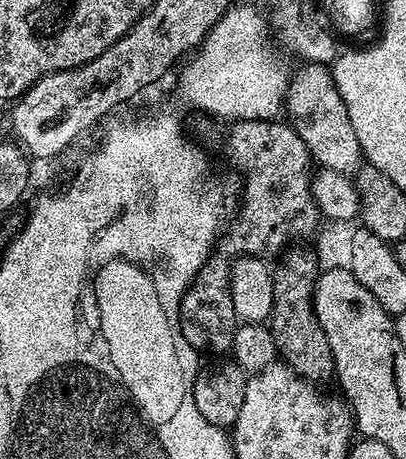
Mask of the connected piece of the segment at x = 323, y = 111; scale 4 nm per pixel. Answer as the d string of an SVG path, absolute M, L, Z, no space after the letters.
M324 64L305 65L306 70L294 75L287 83L284 108L287 119L308 146L311 159L319 166L337 173L353 175L363 161L362 147L356 130L353 129L351 115L344 100L340 98L331 69Z

